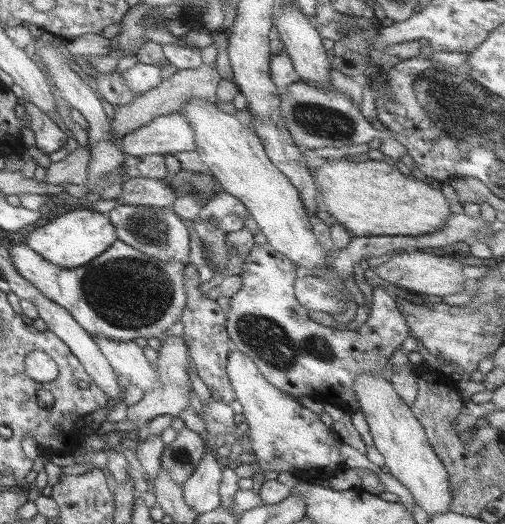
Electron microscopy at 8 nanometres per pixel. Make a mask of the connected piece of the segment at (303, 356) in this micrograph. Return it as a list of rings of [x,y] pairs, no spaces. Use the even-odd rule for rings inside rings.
[[[253,244],[239,276],[241,288],[231,296],[225,316],[225,332],[231,348],[249,358],[267,384],[293,398],[307,396],[323,406],[331,404],[347,412],[357,412],[351,380],[363,372],[375,372],[379,376],[387,360],[409,338],[405,316],[399,312],[393,296],[379,286],[373,288],[369,316],[361,328],[341,332],[311,322],[307,308],[297,302],[293,292],[295,278],[299,276],[295,264],[269,244]]]

